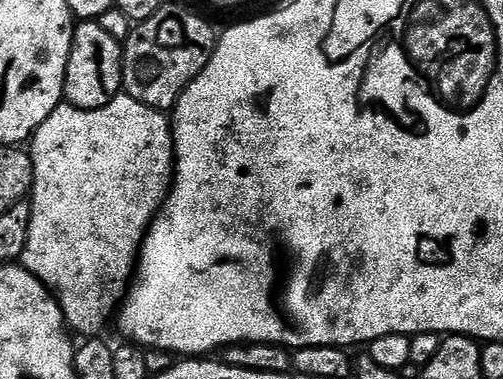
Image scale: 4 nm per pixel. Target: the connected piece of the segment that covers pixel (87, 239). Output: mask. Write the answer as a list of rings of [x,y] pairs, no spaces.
[[[119,92],[116,98],[106,107],[101,109],[79,109],[67,103],[61,103],[38,127],[38,131],[31,138],[30,152],[32,154],[32,166],[34,167],[34,179],[30,194],[30,223],[28,224],[28,245],[24,248],[22,264],[43,283],[48,292],[56,298],[60,310],[64,316],[65,326],[73,334],[96,335],[100,328],[108,321],[108,311],[112,305],[108,302],[108,292],[116,280],[127,282],[134,273],[134,262],[140,256],[140,244],[144,241],[144,234],[148,231],[157,209],[164,202],[169,189],[172,188],[172,175],[174,172],[174,150],[172,148],[172,122],[167,112],[150,107],[138,99],[134,99],[126,92]]]

